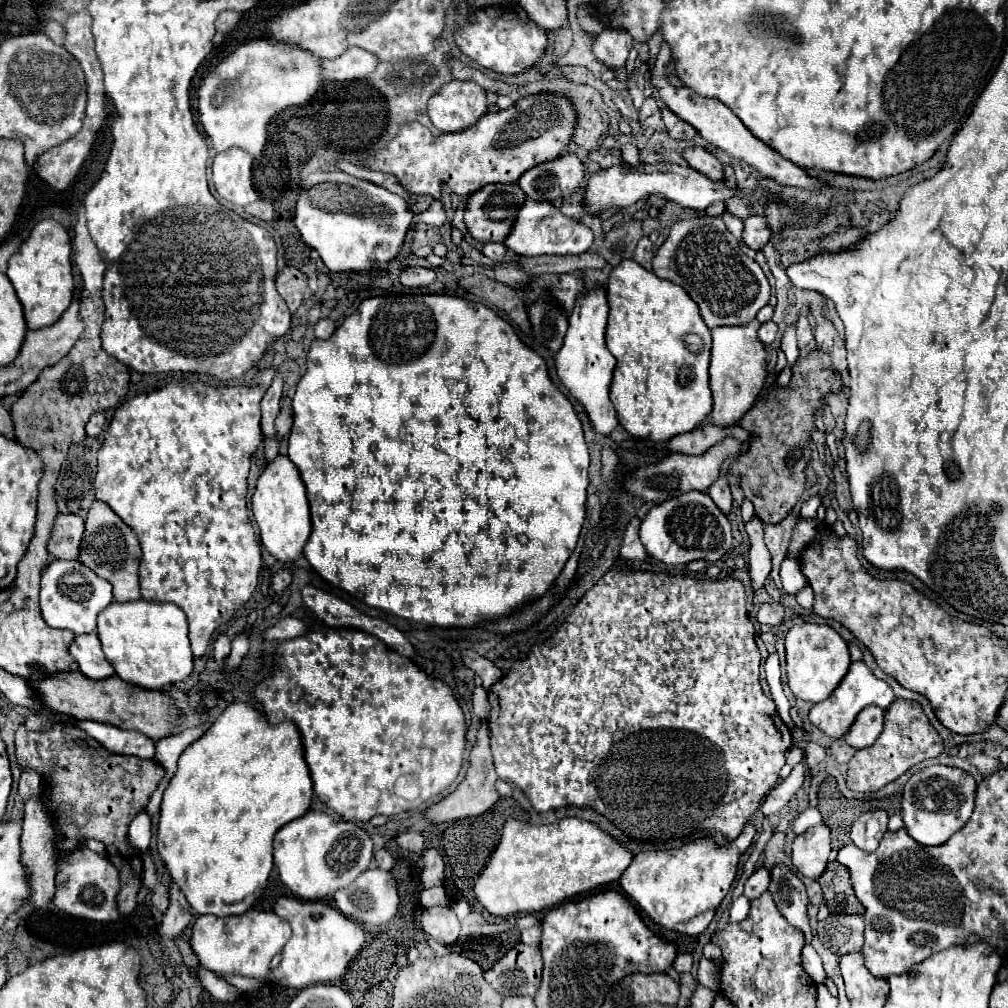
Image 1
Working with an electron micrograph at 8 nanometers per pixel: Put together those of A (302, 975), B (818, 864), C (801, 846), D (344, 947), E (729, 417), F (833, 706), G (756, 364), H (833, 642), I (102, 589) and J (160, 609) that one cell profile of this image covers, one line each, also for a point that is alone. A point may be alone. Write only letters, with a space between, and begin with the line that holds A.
A D
B C
E G
F
H
I
J

